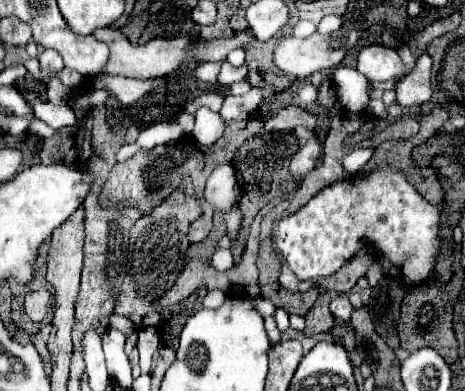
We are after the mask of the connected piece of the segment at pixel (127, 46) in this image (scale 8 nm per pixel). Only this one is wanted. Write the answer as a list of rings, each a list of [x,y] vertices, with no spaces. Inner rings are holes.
[[[113,26],[99,28],[99,30],[93,32],[93,36],[109,46],[109,60],[107,60],[105,70],[103,70],[105,74],[137,78],[137,80],[149,80],[149,78],[167,76],[175,68],[179,68],[181,64],[187,64],[187,62],[197,62],[197,64],[199,62],[225,62],[227,54],[233,48],[249,48],[253,44],[251,30],[245,30],[243,34],[233,36],[231,40],[213,40],[209,44],[191,44],[189,38],[173,38],[173,40],[153,38],[147,44],[131,44],[127,40],[127,36],[119,28],[113,28]]]

